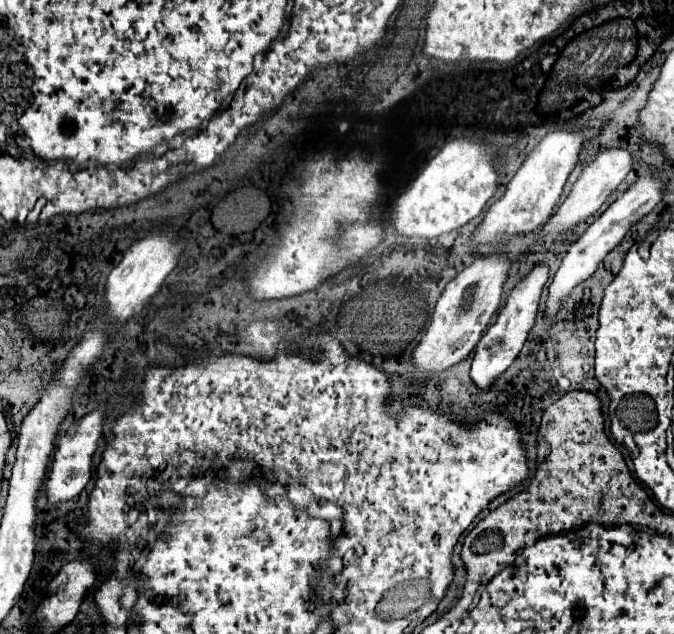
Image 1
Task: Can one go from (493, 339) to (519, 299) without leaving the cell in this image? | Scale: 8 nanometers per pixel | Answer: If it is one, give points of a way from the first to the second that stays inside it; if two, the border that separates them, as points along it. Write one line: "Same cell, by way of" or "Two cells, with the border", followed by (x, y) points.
Same cell, by way of (503, 320), (511, 307)

